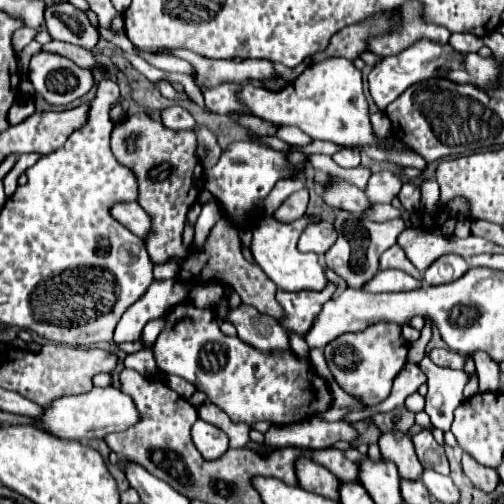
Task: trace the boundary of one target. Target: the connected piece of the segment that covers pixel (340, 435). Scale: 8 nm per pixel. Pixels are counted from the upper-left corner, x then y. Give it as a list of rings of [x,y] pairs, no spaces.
[[[308,418],[300,424],[290,424],[288,428],[270,426],[264,444],[272,448],[298,446],[298,448],[322,450],[340,440],[344,442],[356,440],[356,436],[358,436],[356,430],[348,422],[326,422],[320,418]]]

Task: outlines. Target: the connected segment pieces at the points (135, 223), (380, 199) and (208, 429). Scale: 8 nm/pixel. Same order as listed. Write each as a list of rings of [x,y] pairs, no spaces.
[[[116,202],[110,208],[110,214],[112,214],[114,220],[124,224],[136,236],[144,238],[148,234],[150,220],[148,220],[146,212],[140,208],[140,204],[136,204],[136,202]]]
[[[376,172],[370,176],[366,196],[372,204],[390,204],[398,196],[402,184],[404,180],[396,172]]]
[[[200,418],[192,426],[192,442],[204,460],[218,460],[228,450],[228,436],[214,424]]]

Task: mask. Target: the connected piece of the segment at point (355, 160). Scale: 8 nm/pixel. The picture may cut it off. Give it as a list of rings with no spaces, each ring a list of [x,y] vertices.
[[[344,148],[340,152],[336,152],[332,156],[332,160],[342,166],[342,168],[356,168],[360,166],[360,152],[358,150],[350,150],[350,148]]]

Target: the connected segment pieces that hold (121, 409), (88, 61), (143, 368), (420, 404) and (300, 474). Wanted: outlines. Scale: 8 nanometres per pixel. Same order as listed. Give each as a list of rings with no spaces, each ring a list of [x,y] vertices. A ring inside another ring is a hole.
[[[92,388],[80,396],[64,396],[54,400],[50,406],[44,408],[42,416],[36,418],[40,428],[48,434],[54,434],[64,440],[84,440],[84,438],[104,438],[110,432],[124,432],[126,428],[134,426],[138,420],[136,406],[128,396],[124,396],[118,388]]]
[[[52,40],[52,42],[46,44],[44,48],[46,48],[48,52],[60,54],[60,56],[72,60],[72,62],[78,64],[80,68],[88,68],[88,70],[102,68],[102,70],[104,70],[104,66],[94,60],[92,52],[90,52],[90,50],[84,50],[84,48],[80,48],[80,46],[74,46],[74,44],[68,44],[68,42],[56,42],[56,40]]]
[[[147,348],[127,355],[124,366],[137,370],[145,376],[151,376],[152,373],[154,374],[158,370],[152,350]]]
[[[415,392],[414,394],[410,395],[405,400],[406,408],[413,413],[417,413],[424,410],[424,405],[425,405],[425,398],[418,392]]]
[[[298,456],[296,478],[298,478],[298,482],[304,490],[310,490],[314,494],[322,494],[322,496],[338,500],[338,492],[336,492],[338,480],[336,480],[336,476],[332,476],[332,472],[328,468],[314,462],[312,458]]]

